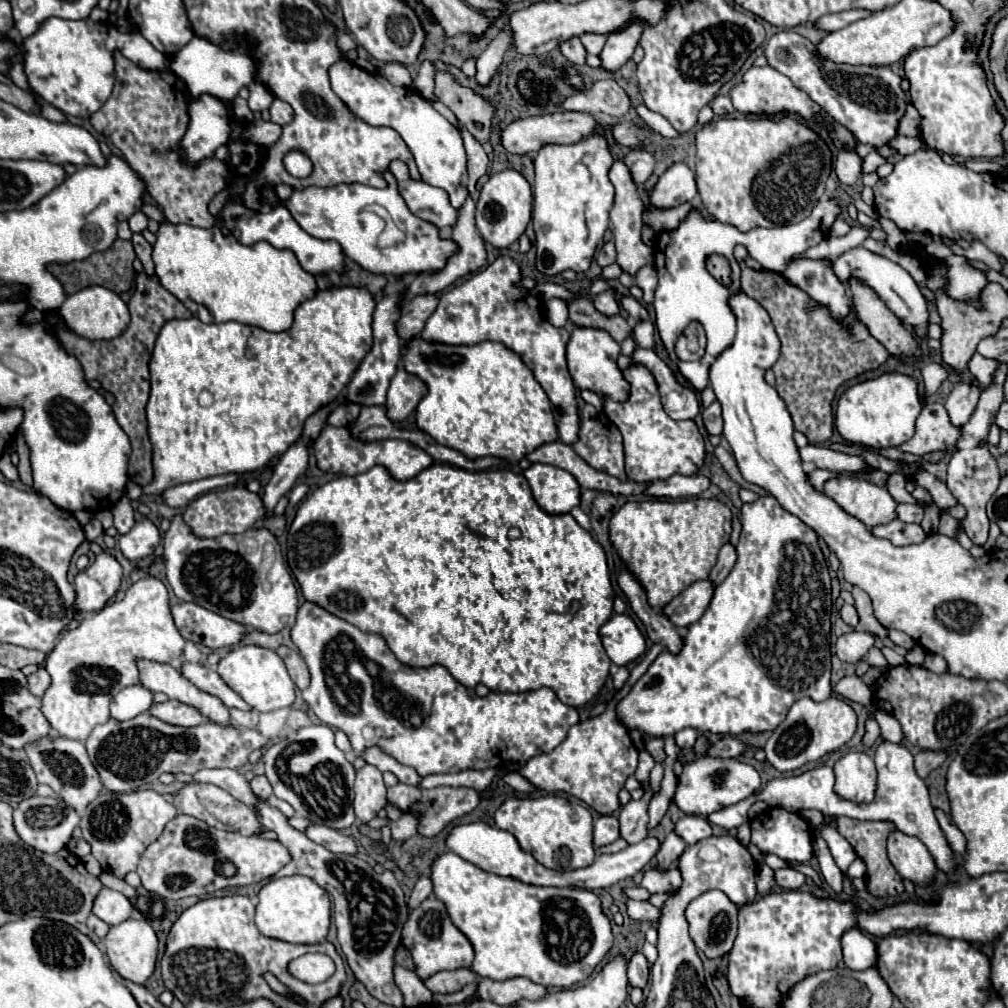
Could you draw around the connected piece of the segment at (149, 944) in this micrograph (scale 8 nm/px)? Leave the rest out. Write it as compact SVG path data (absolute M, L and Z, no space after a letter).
M129 918L117 926L111 926L109 934L103 938L103 944L107 950L107 958L111 962L111 968L119 976L135 984L145 984L145 980L153 974L155 962L157 962L157 936L155 936L155 930L147 922Z

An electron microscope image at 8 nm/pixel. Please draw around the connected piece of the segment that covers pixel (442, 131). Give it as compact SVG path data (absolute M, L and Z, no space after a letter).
M347 58L337 60L335 64L331 64L329 68L329 80L331 80L331 90L337 92L337 96L347 104L347 108L357 114L359 118L363 118L365 122L373 124L373 126L391 126L393 130L397 130L401 134L401 138L405 140L405 144L409 146L409 150L413 152L413 158L417 162L417 168L421 172L423 182L443 188L447 190L451 204L455 208L461 208L465 198L467 198L467 156L465 156L465 148L463 148L463 140L461 134L457 132L457 128L453 124L449 124L447 118L443 118L423 96L419 96L413 88L399 88L393 86L389 80L385 80L379 72L367 72L359 66L355 66L353 62L349 62Z

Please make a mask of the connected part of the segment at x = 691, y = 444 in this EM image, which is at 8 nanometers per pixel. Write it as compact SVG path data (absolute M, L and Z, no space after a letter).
M635 364L627 368L623 374L627 382L631 382L629 400L619 404L619 402L611 402L609 398L603 398L603 402L605 402L607 418L623 434L625 470L627 470L629 480L645 484L659 478L669 478L673 474L683 474L683 476L697 474L705 458L705 438L697 430L695 422L693 420L677 422L665 414L659 400L655 378L645 366Z

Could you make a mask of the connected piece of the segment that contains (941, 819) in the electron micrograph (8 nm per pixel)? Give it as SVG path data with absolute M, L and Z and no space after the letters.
M934 808L934 814L953 851L961 856L965 856L967 853L967 842L962 832L952 823L951 818L942 810Z

